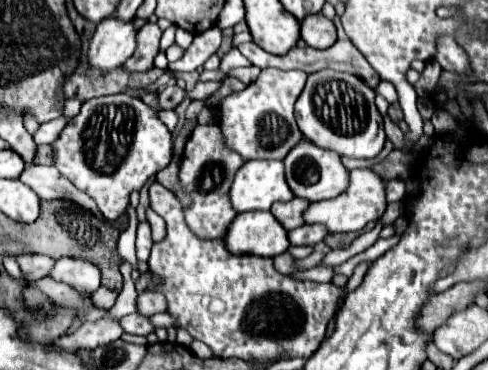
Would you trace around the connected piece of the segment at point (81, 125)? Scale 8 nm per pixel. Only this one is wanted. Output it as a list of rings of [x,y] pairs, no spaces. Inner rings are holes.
[[[118,93],[118,95],[106,95],[106,97],[94,97],[82,103],[80,113],[64,127],[62,135],[52,143],[56,159],[54,165],[58,171],[68,177],[80,191],[88,193],[106,219],[118,219],[126,213],[126,207],[130,203],[130,193],[140,191],[144,183],[156,175],[160,169],[164,169],[172,159],[172,133],[166,129],[166,125],[158,119],[158,111],[150,105],[146,105],[142,99]]]

